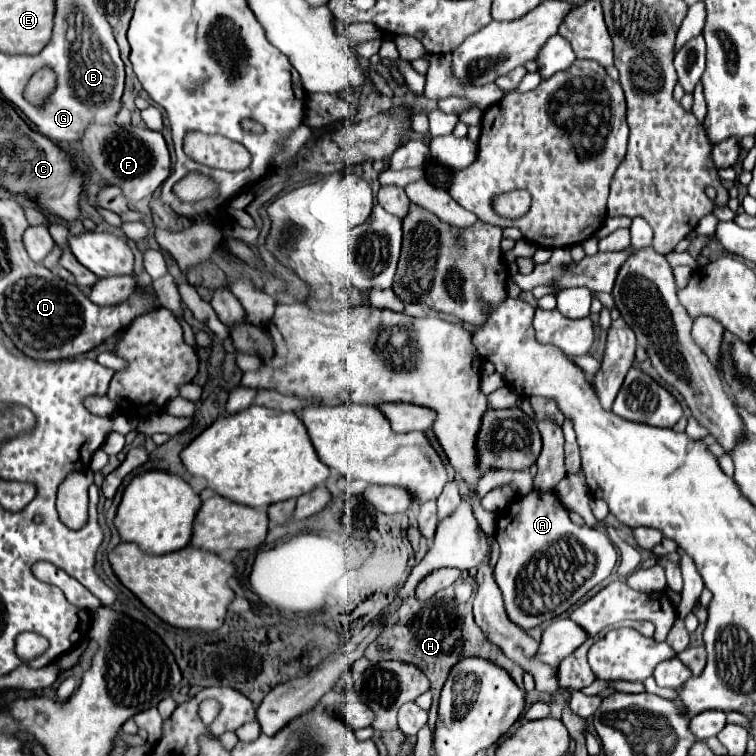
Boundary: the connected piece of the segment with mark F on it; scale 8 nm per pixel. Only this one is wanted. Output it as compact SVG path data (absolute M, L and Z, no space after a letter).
M89 124L85 128L83 138L79 140L85 156L91 166L99 172L105 184L119 186L129 204L137 204L143 198L153 196L153 192L163 184L163 180L171 172L171 154L161 136L161 132L153 132L141 126L119 126L111 124Z

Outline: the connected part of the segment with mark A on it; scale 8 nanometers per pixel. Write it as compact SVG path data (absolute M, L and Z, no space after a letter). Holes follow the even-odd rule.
M535 488L527 496L515 498L499 514L495 540L501 548L501 556L495 564L495 582L503 592L509 620L523 630L537 628L565 614L595 584L603 582L617 562L617 550L601 528L573 524L569 512L553 492ZM573 542L583 548L585 558L571 550Z

